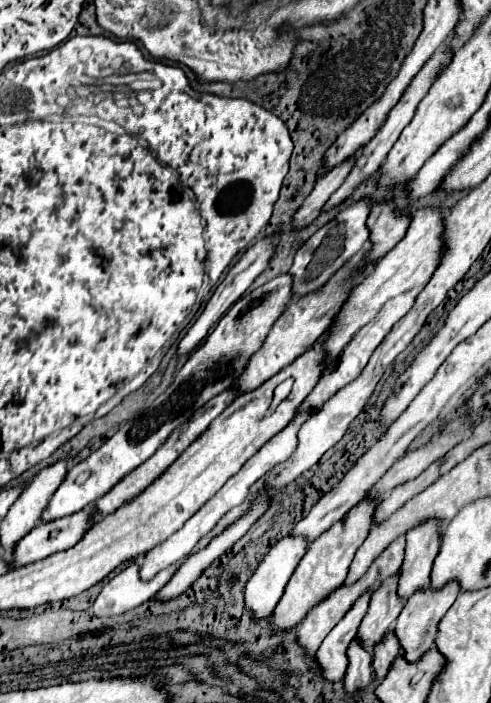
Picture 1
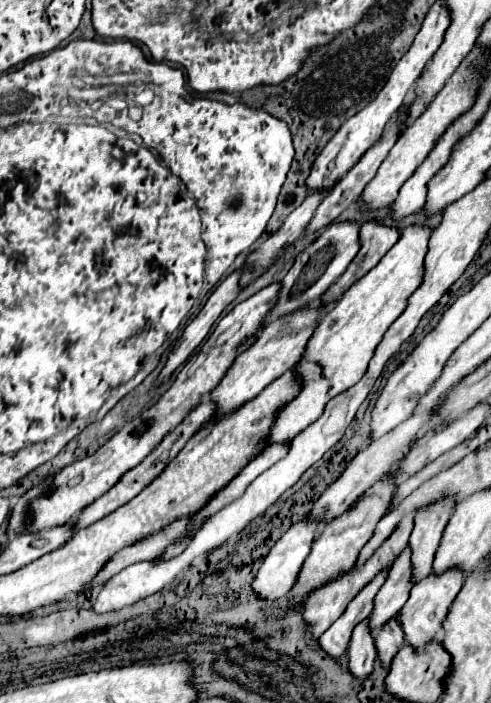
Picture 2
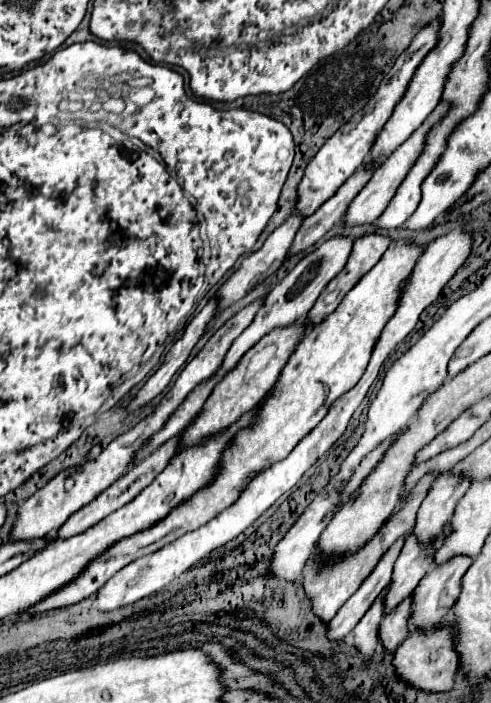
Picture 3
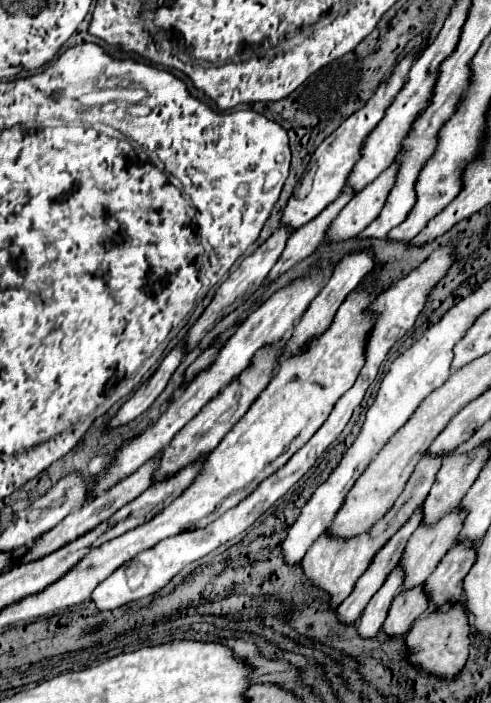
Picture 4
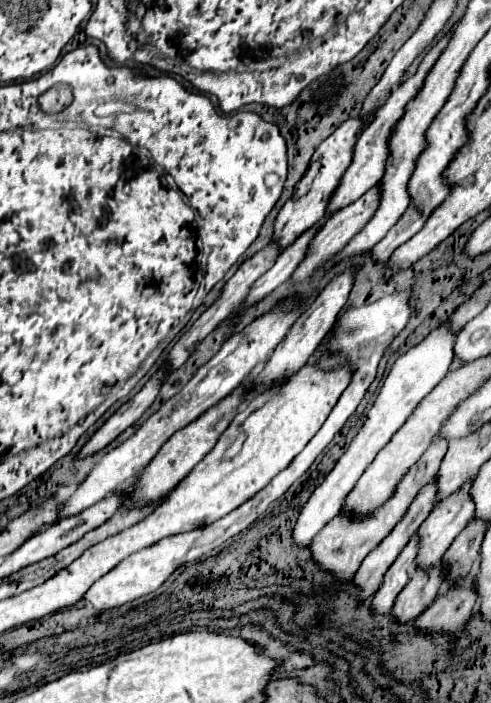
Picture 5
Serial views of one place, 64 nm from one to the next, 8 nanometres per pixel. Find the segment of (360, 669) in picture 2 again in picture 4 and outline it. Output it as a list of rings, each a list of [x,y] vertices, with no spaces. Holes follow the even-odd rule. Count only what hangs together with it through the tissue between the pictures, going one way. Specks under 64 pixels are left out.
[[[394,568],[392,576],[388,576],[388,580],[376,592],[376,596],[370,600],[370,604],[366,606],[366,610],[360,618],[360,624],[358,624],[360,638],[372,640],[378,634],[378,630],[384,622],[384,616],[388,614],[388,608],[390,608],[394,596],[398,594],[398,590],[400,590],[400,568]]]

